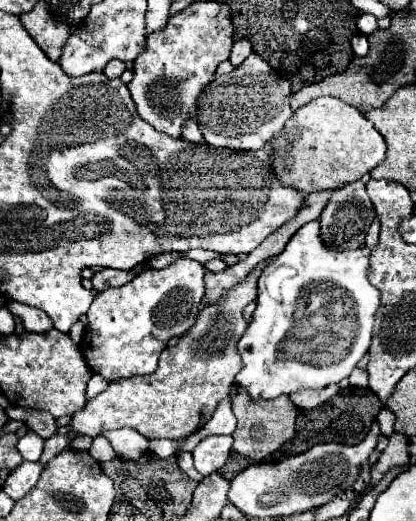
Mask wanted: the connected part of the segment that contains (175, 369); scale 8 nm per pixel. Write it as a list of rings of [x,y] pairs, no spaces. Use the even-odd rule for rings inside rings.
[[[269,259],[261,261],[253,273],[227,291],[219,301],[205,305],[193,329],[185,333],[175,347],[167,347],[159,357],[159,367],[151,375],[137,375],[109,383],[109,387],[87,401],[87,405],[73,415],[71,427],[89,437],[97,437],[101,429],[131,427],[147,439],[179,441],[199,431],[209,417],[213,417],[221,399],[229,397],[235,375],[241,369],[237,341],[247,329],[243,309],[257,299],[257,279]]]

